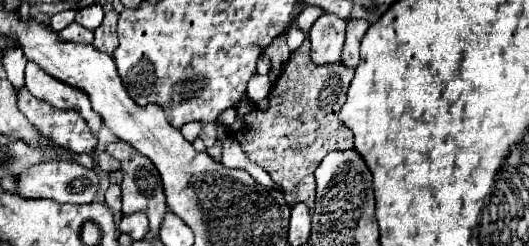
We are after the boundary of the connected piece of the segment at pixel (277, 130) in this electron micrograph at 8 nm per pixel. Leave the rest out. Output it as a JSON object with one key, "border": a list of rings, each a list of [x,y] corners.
{"border":[[[305,39],[299,49],[291,53],[289,63],[285,65],[281,77],[271,87],[269,93],[269,109],[257,111],[255,105],[241,103],[237,107],[237,121],[229,127],[231,137],[237,139],[249,157],[251,163],[263,167],[271,179],[277,183],[277,187],[283,189],[285,201],[293,207],[295,203],[305,203],[307,207],[313,207],[315,201],[315,177],[313,171],[323,161],[323,157],[333,149],[351,149],[353,147],[353,133],[351,129],[345,129],[339,121],[339,109],[345,103],[347,87],[353,79],[353,69],[345,67],[343,63],[337,65],[315,65],[309,57],[309,41]]]}

